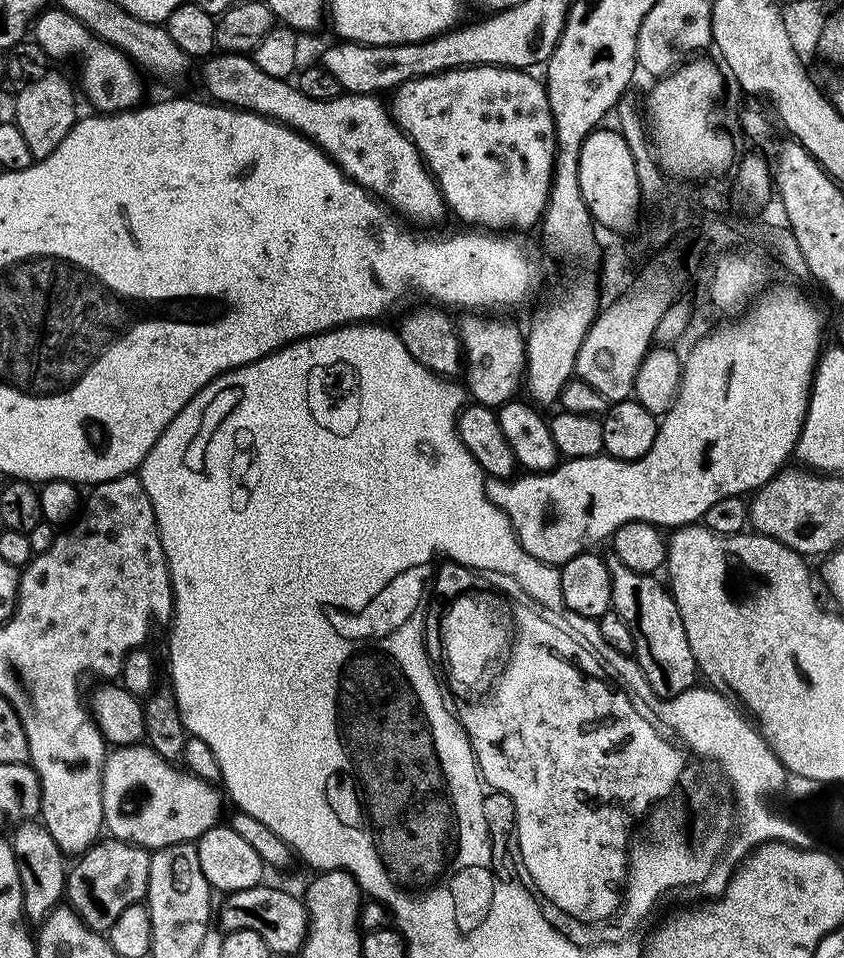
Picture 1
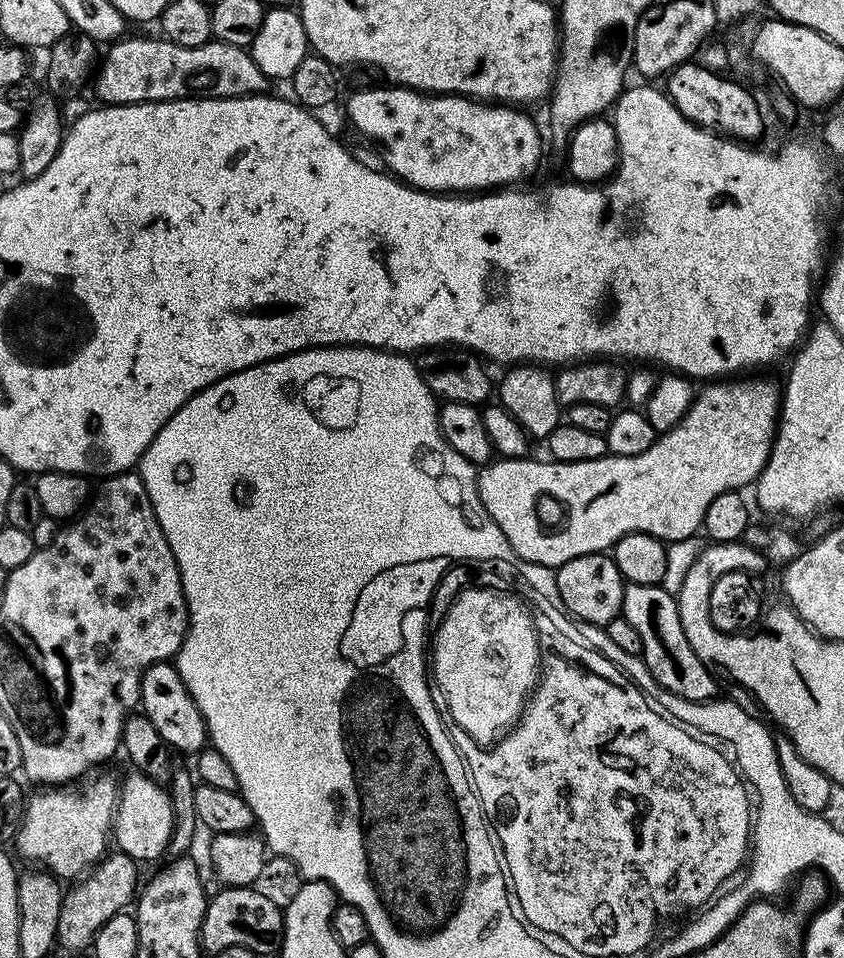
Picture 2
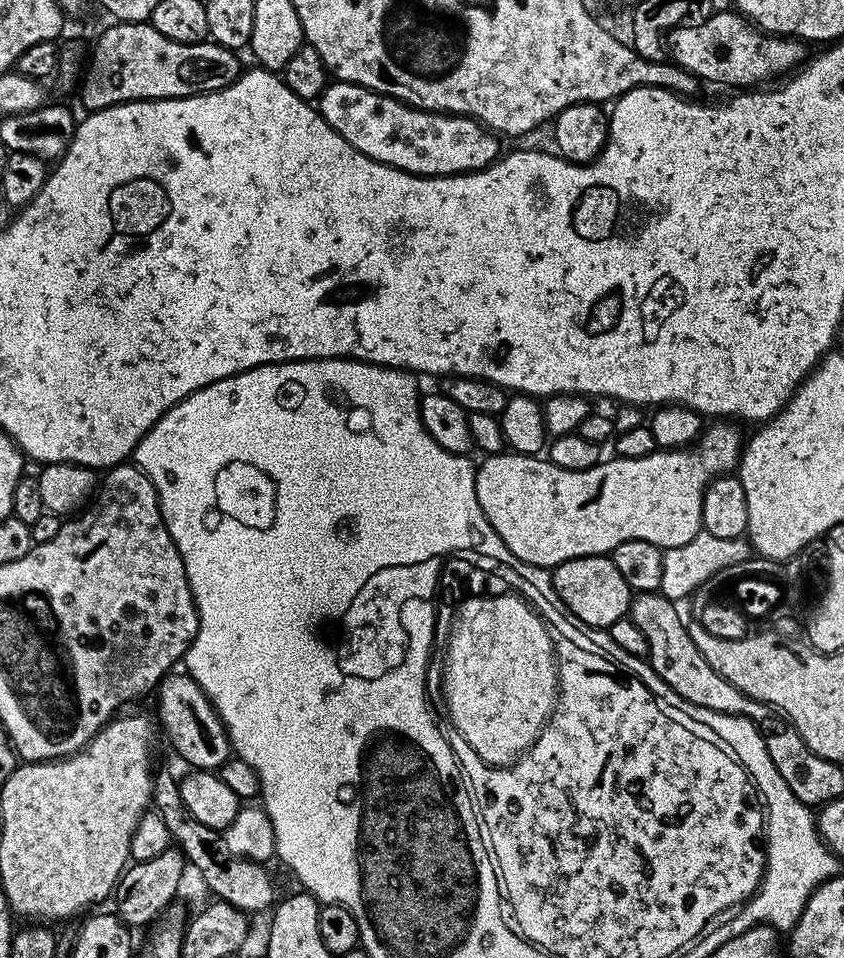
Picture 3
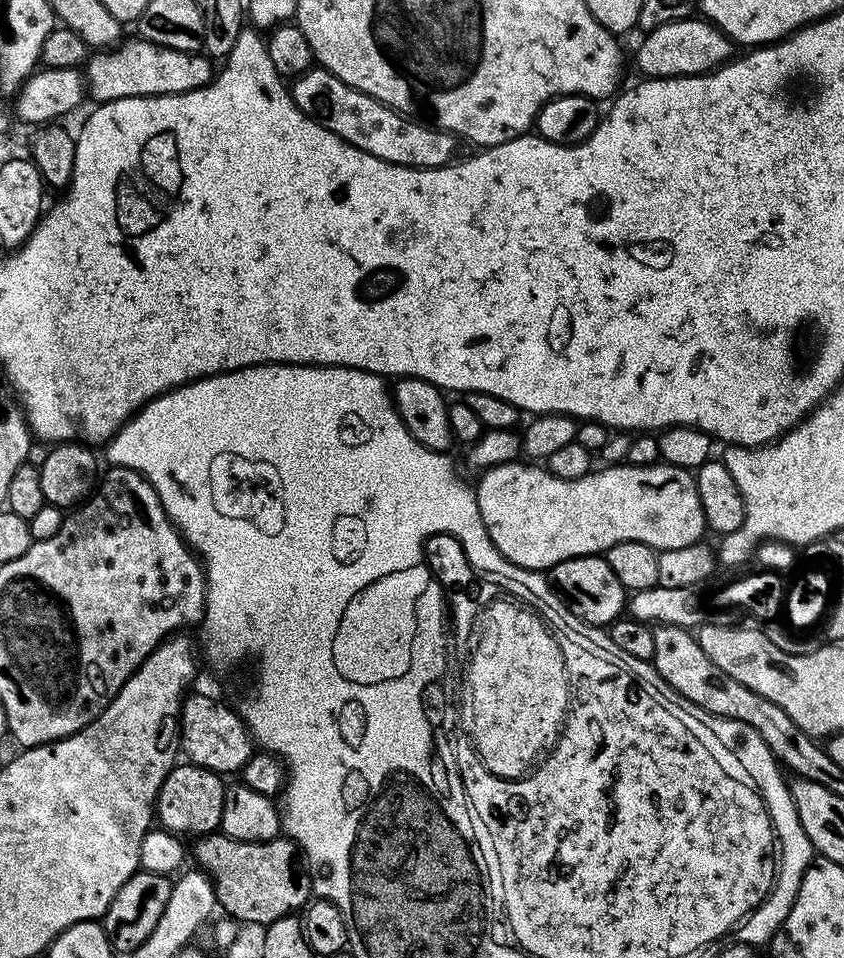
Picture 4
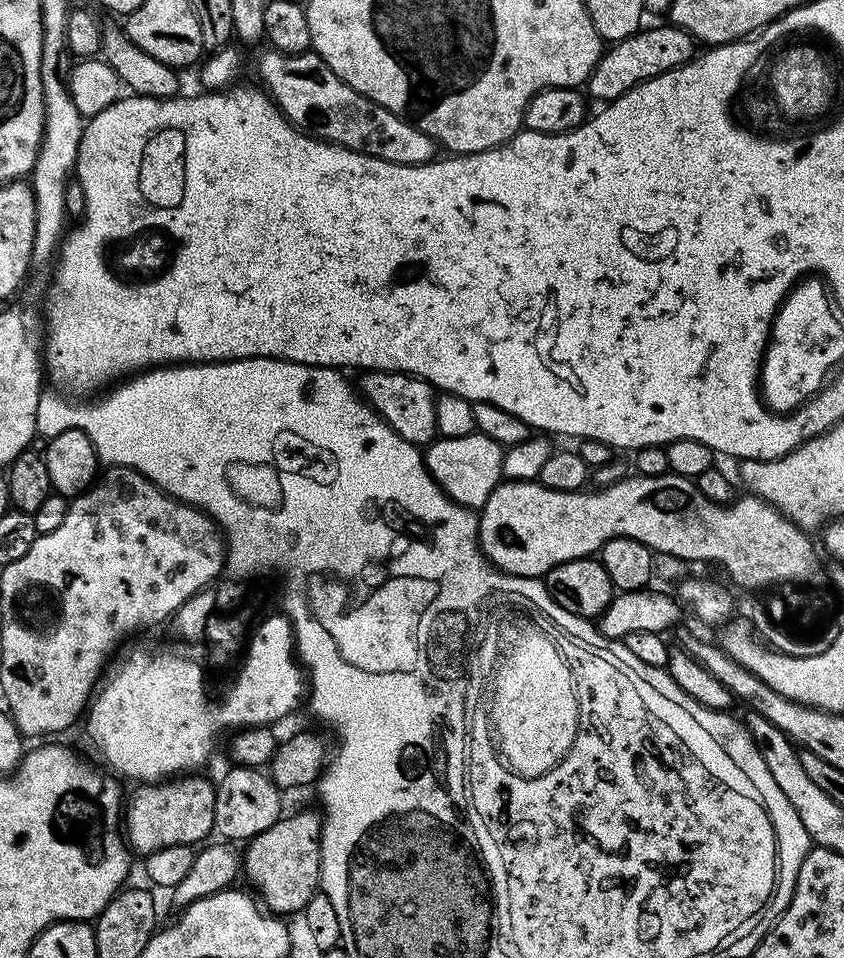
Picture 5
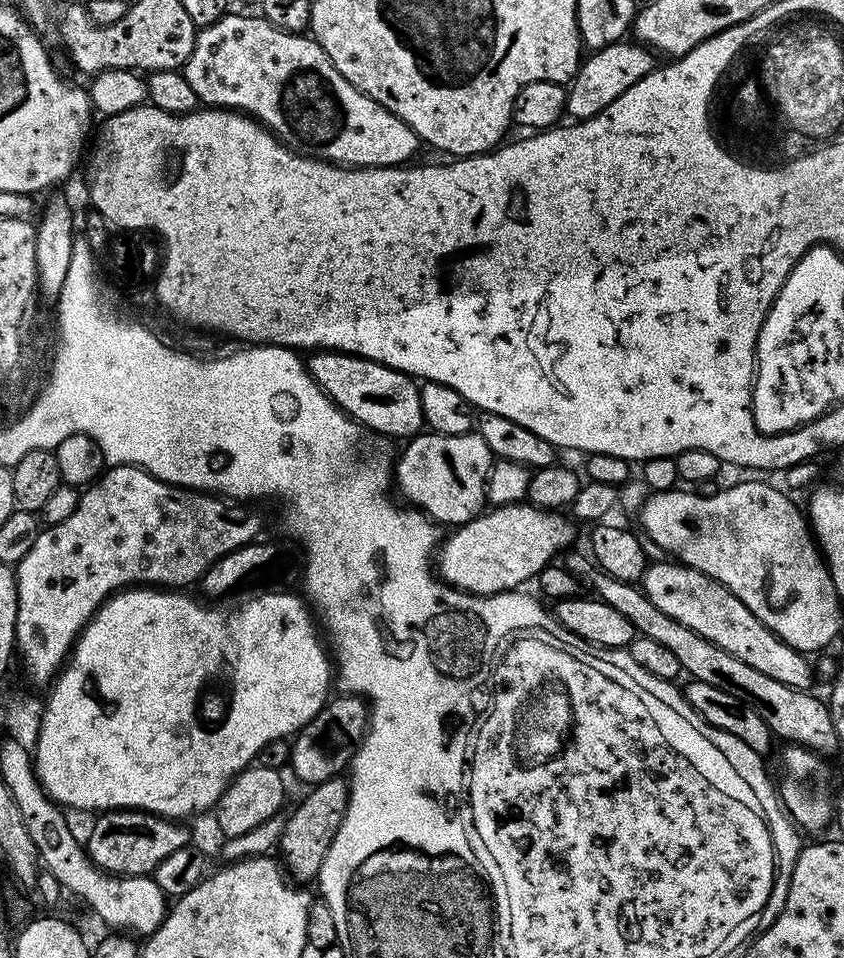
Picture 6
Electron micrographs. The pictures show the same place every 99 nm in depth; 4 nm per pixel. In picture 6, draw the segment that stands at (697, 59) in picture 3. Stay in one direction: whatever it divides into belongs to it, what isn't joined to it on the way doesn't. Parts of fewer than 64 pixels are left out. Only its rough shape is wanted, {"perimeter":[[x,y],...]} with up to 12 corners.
{"perimeter":[[621,42],[583,57],[567,85],[573,121],[602,114],[646,78],[651,47]]}

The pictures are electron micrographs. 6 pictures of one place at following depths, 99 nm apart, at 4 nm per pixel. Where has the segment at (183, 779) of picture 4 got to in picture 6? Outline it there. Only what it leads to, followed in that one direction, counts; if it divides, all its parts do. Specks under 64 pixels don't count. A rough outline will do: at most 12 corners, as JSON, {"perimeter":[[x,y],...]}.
{"perimeter":[[134,808],[95,817],[86,851],[114,876],[155,873],[187,823]]}

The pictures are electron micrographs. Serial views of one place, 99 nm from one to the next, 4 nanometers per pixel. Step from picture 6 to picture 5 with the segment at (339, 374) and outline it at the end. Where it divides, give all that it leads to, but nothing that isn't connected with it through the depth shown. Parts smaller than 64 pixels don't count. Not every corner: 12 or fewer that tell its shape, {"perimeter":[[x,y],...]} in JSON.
{"perimeter":[[365,371],[363,399],[406,442],[437,439],[437,393],[407,372]]}

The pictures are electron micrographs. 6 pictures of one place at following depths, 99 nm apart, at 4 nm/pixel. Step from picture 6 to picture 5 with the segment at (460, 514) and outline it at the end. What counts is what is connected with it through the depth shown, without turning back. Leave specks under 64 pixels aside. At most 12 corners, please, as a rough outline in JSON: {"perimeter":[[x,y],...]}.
{"perimeter":[[475,431],[423,457],[454,503],[480,510],[502,482],[505,449]]}

